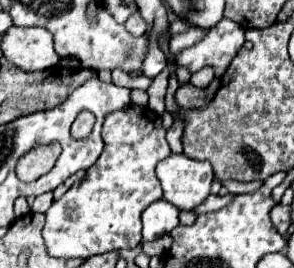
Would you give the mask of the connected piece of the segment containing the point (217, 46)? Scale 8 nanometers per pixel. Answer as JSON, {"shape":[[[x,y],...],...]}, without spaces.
{"shape":[[[223,18],[215,28],[211,28],[203,40],[191,48],[181,50],[175,56],[177,66],[185,66],[191,74],[199,72],[205,66],[211,66],[215,78],[221,78],[229,68],[231,60],[237,56],[245,42],[245,30],[233,20]]]}

